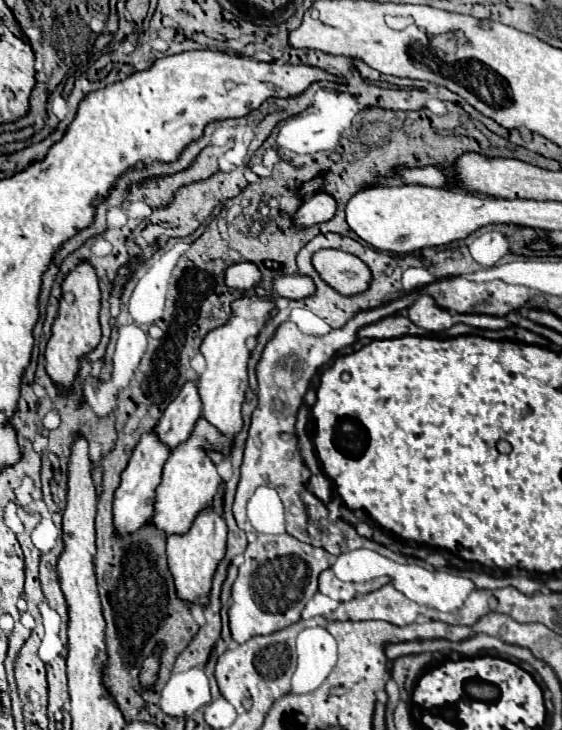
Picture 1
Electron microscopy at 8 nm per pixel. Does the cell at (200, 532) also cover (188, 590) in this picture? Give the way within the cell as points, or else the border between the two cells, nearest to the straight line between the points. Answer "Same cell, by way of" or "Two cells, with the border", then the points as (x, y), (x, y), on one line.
Same cell, by way of (187, 563)

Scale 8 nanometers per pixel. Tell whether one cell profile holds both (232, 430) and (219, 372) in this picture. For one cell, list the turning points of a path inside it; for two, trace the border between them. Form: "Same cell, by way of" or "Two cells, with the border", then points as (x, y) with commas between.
Same cell, by way of (227, 401)

